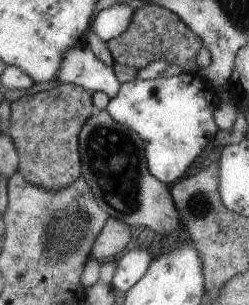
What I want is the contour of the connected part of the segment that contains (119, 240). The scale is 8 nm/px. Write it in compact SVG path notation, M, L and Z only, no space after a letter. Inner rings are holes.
M108 217L102 231L92 246L89 258L105 263L114 260L118 252L122 252L130 244L130 227L121 220Z

